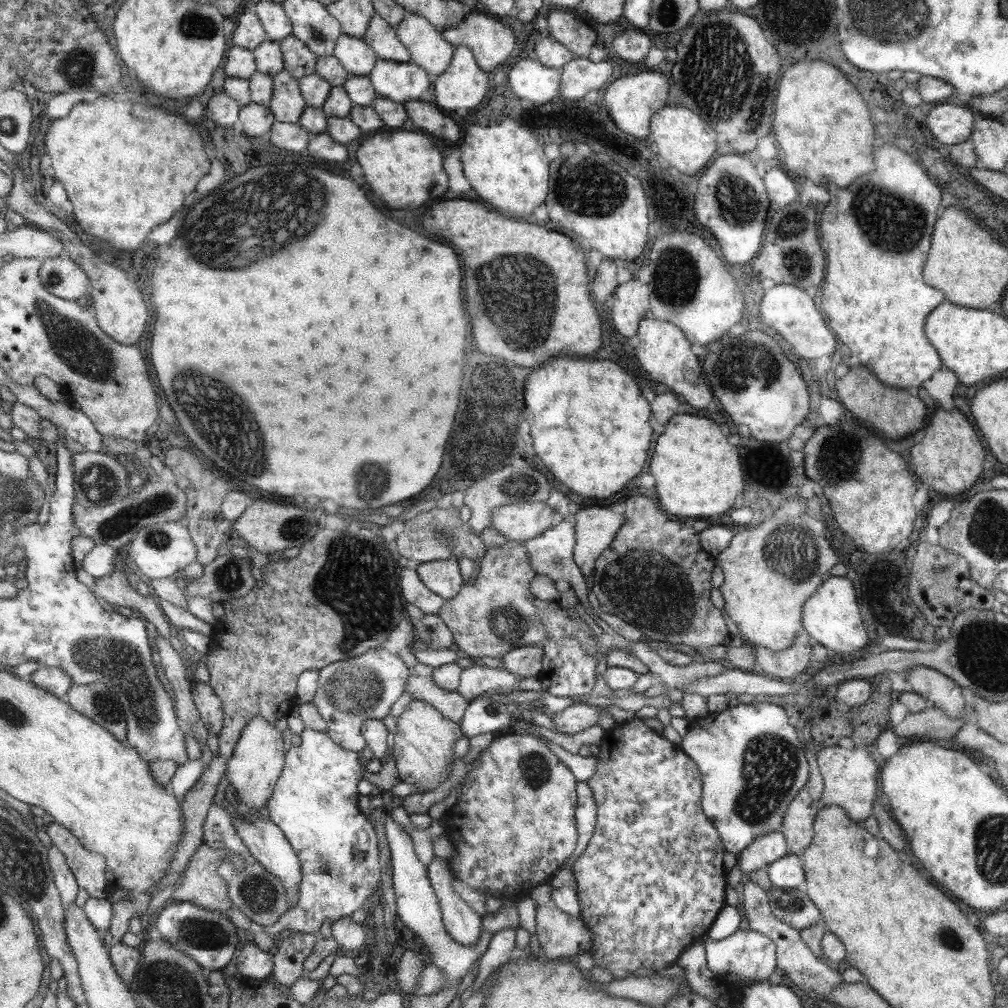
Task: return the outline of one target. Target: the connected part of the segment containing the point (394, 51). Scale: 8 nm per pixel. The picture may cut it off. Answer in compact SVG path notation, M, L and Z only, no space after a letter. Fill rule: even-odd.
M379 14L371 18L370 28L363 38L375 49L379 58L402 63L411 60L411 51L400 42L396 27Z

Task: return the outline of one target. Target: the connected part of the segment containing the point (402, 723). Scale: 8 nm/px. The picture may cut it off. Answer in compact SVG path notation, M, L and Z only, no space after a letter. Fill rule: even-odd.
M412 699L407 710L397 718L392 755L400 780L416 785L418 792L426 793L444 782L451 774L456 759L456 744L463 737L460 725L445 718L432 704Z

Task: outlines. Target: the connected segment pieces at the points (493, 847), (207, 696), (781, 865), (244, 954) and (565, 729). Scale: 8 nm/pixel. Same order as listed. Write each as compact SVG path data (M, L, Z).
M509 733L494 739L490 745L484 749L478 757L476 767L469 770L466 774L466 778L463 781L462 793L457 798L457 802L453 807L446 812L444 818L441 820L442 825L446 828L445 836L456 846L457 856L453 860L448 860L454 877L462 882L466 882L470 888L476 888L480 892L484 892L486 896L494 896L500 898L500 900L516 900L520 901L522 898L529 896L529 891L534 886L540 886L540 884L546 884L548 880L559 869L564 867L566 858L572 857L572 854L579 846L579 827L575 819L576 812L576 778L575 773L566 766L563 762L560 762L559 756L548 747L548 744L544 742L544 739L538 734L533 733Z
M197 682L191 690L194 695L196 708L208 731L219 734L223 730L223 701L213 688L204 682Z
M788 853L772 863L767 868L771 886L801 889L800 884L806 884L807 876L804 876L802 862L796 854Z
M254 942L244 944L240 956L234 960L237 964L238 976L262 980L270 977L273 971L272 953L264 952Z
M574 703L562 712L554 712L554 728L562 734L574 735L601 721L608 721L611 717L607 714L607 708L591 706L587 703Z

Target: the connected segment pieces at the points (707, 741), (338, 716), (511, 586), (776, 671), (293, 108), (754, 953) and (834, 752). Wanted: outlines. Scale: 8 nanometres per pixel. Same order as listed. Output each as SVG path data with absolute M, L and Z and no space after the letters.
M739 703L720 714L692 721L691 729L683 736L682 749L692 754L700 762L699 770L703 775L702 805L704 814L718 828L728 852L739 855L758 837L780 830L783 818L808 782L808 762L806 748L798 740L794 725L788 724L786 712L776 704Z
M381 646L373 649L360 657L354 657L348 661L340 661L328 665L319 670L320 682L312 700L312 704L318 708L318 713L327 725L327 734L339 743L344 750L362 751L366 748L366 739L363 737L363 723L373 719L383 720L387 718L392 710L392 706L399 701L407 690L408 680L411 680L411 669L399 658L398 655L391 654L388 648Z
M508 540L504 546L487 548L481 558L476 583L473 586L464 585L456 597L446 600L446 605L437 615L451 629L455 638L455 648L459 653L477 661L483 657L500 659L512 650L522 646L540 645L548 638L548 630L539 618L539 609L533 604L536 598L532 597L529 590L536 572L524 541Z
M807 634L800 635L791 649L773 652L757 646L753 648L756 670L780 676L780 678L792 678L798 676L802 670L810 669L810 658L813 655L810 637Z
M282 70L273 76L273 96L269 104L278 122L297 124L306 112L307 102L299 88L299 79L289 71Z
M739 930L732 936L720 940L714 940L706 934L700 938L699 942L704 945L706 962L710 972L723 977L728 976L728 974L736 974L736 978L741 980L740 986L742 988L750 982L756 982L756 980L768 980L776 970L775 944L768 936L764 936L756 930Z
M838 745L824 747L818 753L817 763L825 784L821 800L824 807L842 806L854 821L866 821L872 816L878 766L866 748L854 747L850 750Z

